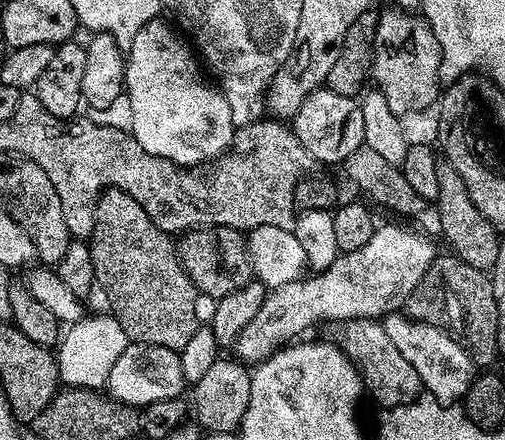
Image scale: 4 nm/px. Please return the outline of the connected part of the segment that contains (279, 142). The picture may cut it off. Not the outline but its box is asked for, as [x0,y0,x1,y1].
[210,121,316,233]

